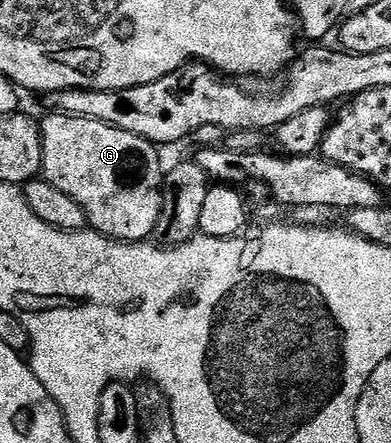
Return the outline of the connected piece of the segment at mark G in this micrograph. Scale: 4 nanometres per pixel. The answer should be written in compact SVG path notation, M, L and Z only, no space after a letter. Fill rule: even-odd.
M55 113L43 117L40 123L43 178L82 205L91 230L118 243L151 240L152 230L162 213L166 174L165 164L160 164L160 155L156 152L159 151L157 144L102 121Z

